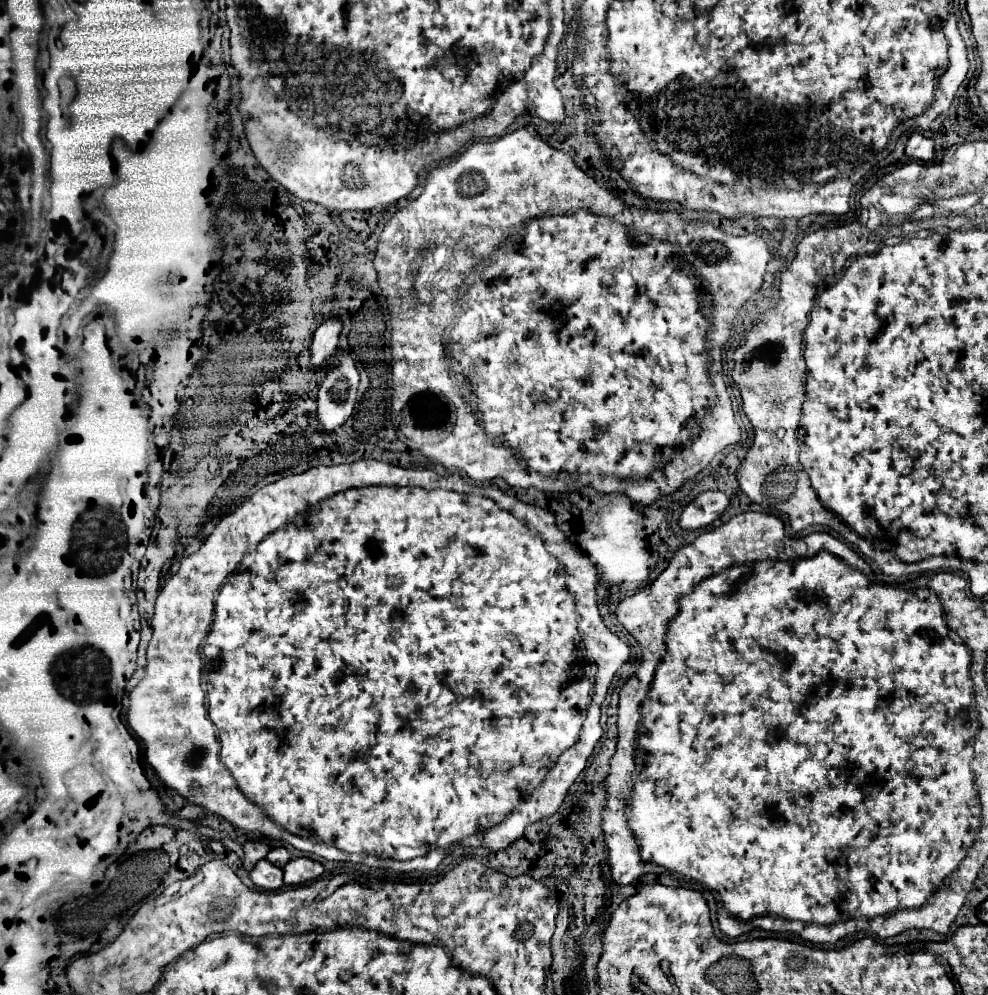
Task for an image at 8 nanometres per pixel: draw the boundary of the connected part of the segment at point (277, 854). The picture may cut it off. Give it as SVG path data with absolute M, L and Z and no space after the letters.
M272 848L266 858L268 858L272 864L284 868L284 866L288 864L288 860L290 860L290 852L288 852L286 848Z

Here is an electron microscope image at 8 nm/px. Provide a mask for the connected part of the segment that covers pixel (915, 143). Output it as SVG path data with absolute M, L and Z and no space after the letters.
M914 132L908 138L908 144L906 144L906 156L910 160L932 162L934 160L934 140L932 138L926 138L926 136L918 134L918 132Z

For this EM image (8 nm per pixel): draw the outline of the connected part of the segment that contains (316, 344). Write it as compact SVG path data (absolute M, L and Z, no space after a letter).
M336 316L326 318L312 340L312 364L320 366L322 362L326 362L336 350L338 350L338 342L340 342L340 332L342 332L342 322Z

